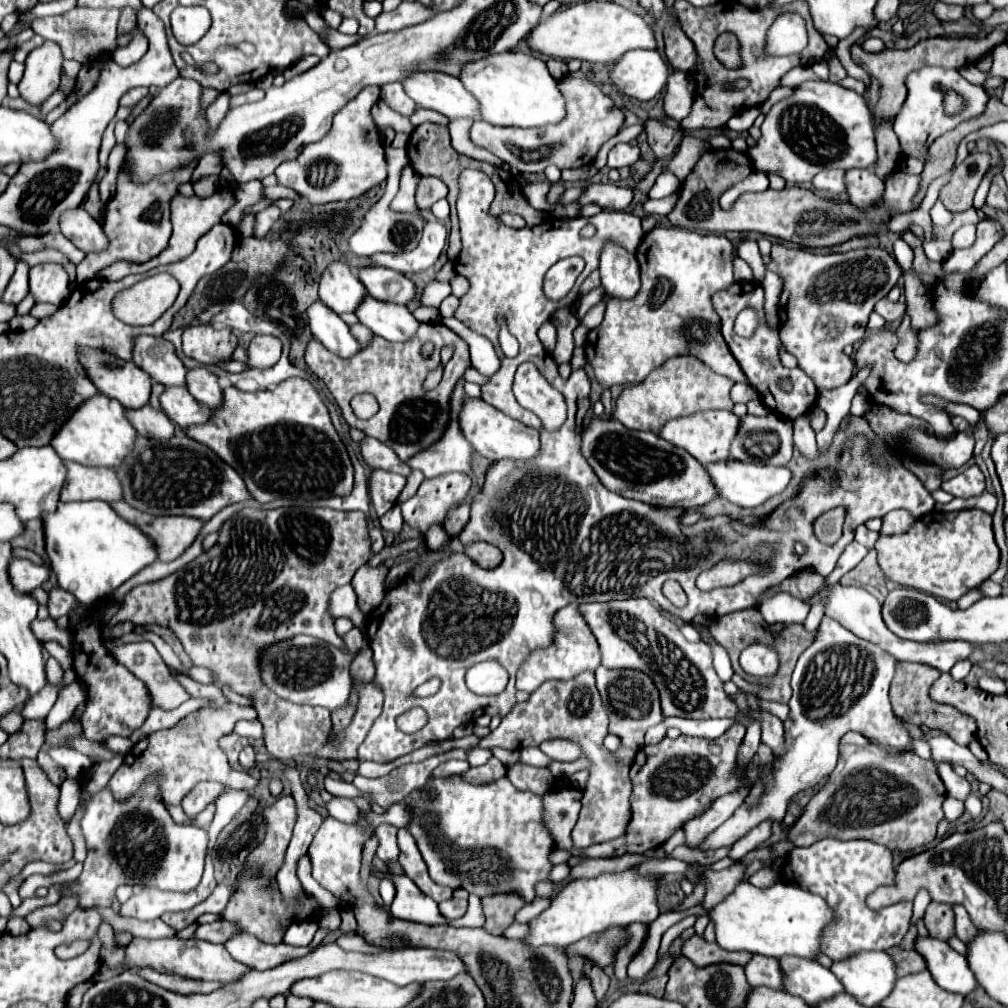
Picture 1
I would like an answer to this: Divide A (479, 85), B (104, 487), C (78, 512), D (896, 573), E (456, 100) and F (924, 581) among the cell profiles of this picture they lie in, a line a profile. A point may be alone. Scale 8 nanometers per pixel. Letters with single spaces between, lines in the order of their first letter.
A
B
C
D F
E

